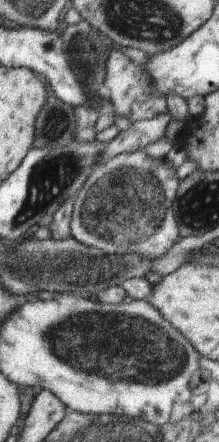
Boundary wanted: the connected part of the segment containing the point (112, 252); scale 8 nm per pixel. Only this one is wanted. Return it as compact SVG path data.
M143 150L118 155L110 162L99 165L74 201L72 238L109 256L137 254L151 262L161 258L181 239L179 224L172 209L182 181L177 177L176 169L167 158L153 158Z

